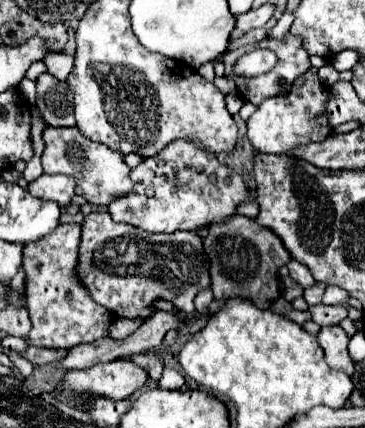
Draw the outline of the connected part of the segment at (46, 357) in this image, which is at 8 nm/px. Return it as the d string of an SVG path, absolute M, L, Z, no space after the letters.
M28 346L28 350L24 352L18 352L24 360L32 362L34 366L40 366L40 364L52 364L52 362L58 362L66 356L66 352L54 352L54 350L48 350L48 348L34 348L34 346Z

